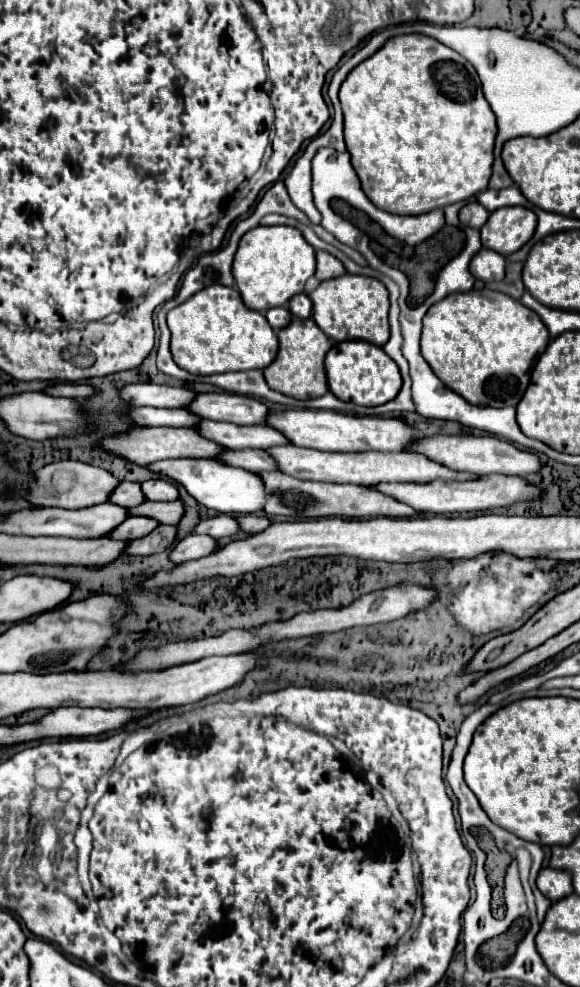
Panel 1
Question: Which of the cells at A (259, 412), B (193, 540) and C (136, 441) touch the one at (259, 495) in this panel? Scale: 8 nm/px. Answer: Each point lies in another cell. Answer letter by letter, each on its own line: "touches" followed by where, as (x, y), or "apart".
A: apart
B: apart
C: touches (183, 457)

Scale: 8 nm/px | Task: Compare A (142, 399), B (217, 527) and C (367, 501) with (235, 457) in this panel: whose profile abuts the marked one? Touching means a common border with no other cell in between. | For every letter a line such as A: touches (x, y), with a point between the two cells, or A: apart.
A: apart
B: apart
C: touches (270, 472)

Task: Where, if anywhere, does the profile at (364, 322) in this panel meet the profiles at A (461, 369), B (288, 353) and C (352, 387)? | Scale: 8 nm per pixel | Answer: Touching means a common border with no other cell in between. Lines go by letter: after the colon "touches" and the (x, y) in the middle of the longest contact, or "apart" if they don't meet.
A: apart
B: touches (322, 330)
C: touches (359, 340)

